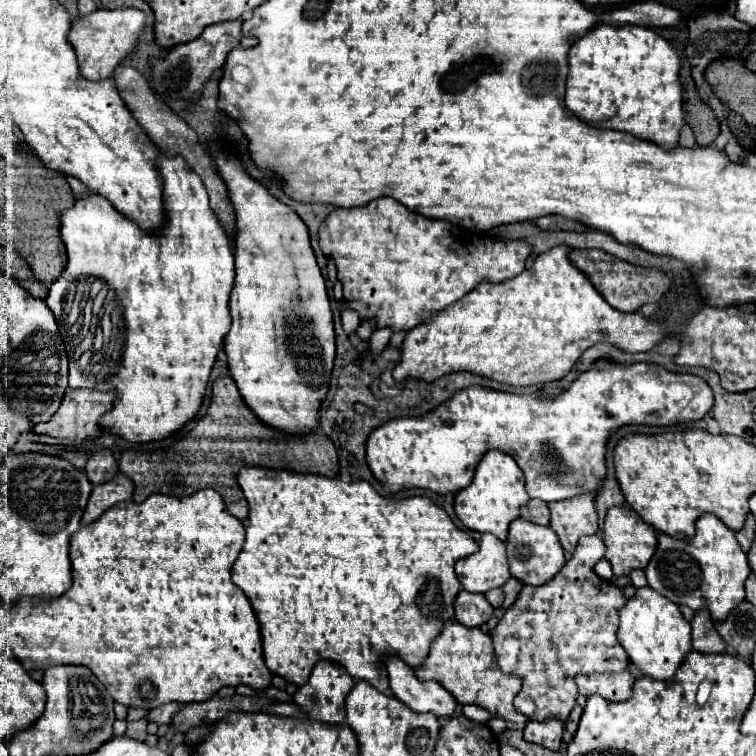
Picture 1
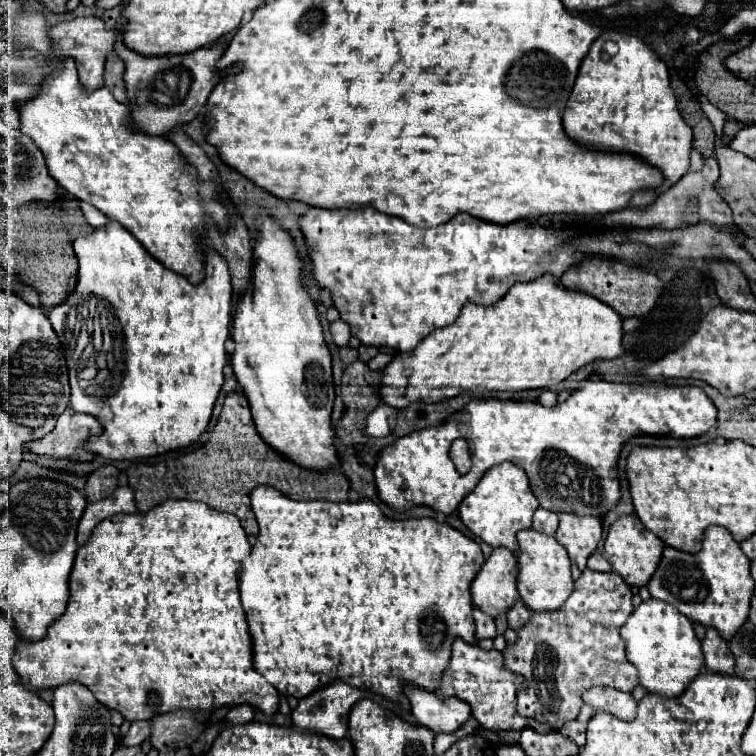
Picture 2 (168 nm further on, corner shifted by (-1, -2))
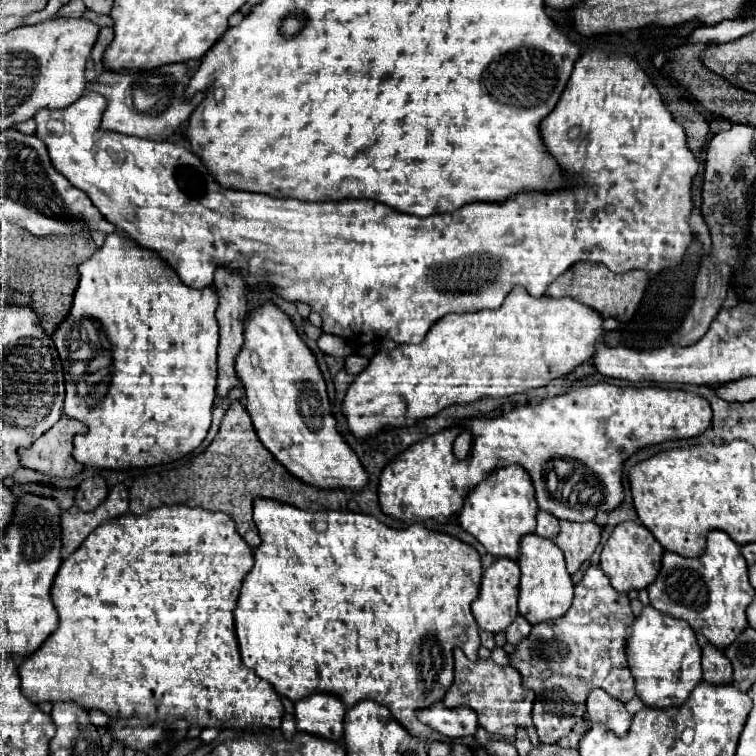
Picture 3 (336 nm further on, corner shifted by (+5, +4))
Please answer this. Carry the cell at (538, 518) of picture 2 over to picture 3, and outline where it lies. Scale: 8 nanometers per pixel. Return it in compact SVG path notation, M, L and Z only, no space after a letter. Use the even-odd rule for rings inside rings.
M547 511L537 513L537 529L535 529L537 535L553 539L557 535L557 529L559 529L559 521L553 515L549 515Z

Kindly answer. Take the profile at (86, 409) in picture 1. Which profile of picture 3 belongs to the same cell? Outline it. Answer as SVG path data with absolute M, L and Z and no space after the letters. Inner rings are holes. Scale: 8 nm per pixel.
M61 415L61 419L31 447L19 449L21 465L57 477L73 477L81 473L83 465L73 457L73 437L77 433L87 433L87 425Z

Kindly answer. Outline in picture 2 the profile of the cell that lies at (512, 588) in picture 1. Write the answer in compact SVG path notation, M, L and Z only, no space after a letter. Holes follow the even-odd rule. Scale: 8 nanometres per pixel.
M517 601L513 609L507 613L507 623L513 631L519 631L529 621L529 617L531 617L531 611L523 605L523 601Z

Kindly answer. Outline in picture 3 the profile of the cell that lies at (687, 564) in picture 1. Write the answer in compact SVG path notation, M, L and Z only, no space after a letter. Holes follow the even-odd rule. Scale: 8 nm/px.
M709 531L707 547L699 557L687 559L671 551L663 553L657 579L647 587L651 605L667 611L677 619L685 619L695 631L703 633L717 649L725 649L747 627L745 609L755 597L755 589L747 579L747 563L739 545L725 531Z

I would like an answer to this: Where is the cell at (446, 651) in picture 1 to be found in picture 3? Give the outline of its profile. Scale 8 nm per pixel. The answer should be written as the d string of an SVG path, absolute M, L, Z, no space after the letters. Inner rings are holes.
M457 649L453 651L455 657L455 679L443 697L445 707L459 707L469 705L477 717L479 725L487 729L495 737L513 739L517 727L529 727L531 721L531 707L535 693L521 685L521 675L511 665L499 665L493 659L477 659L471 661L467 655Z

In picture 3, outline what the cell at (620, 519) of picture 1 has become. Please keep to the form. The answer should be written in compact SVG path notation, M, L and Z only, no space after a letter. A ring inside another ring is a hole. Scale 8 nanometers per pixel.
M625 521L613 529L607 543L603 545L601 569L609 575L609 581L617 591L621 593L637 591L637 589L645 589L647 583L655 579L661 567L661 555L663 555L663 547L657 543L657 539L653 539L647 527L643 527L637 521Z

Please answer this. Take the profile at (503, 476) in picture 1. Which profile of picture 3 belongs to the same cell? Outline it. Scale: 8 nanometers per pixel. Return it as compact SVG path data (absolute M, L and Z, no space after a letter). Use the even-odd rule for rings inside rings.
M507 465L493 471L487 479L483 479L465 495L459 521L461 527L471 533L479 543L483 543L483 547L491 555L517 559L519 539L535 531L537 511L539 507L535 501L535 489L529 475L519 465Z

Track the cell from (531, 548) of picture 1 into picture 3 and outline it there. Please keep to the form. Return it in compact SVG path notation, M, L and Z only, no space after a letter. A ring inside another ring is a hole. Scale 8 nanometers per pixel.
M535 533L523 535L519 549L519 567L521 567L521 583L519 583L519 613L529 619L531 625L557 619L565 615L565 611L571 607L573 599L573 581L565 569L563 551L545 537L539 537Z

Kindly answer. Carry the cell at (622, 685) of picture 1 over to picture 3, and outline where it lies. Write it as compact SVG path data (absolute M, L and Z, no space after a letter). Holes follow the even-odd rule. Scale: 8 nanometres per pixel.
M593 689L587 697L587 717L593 723L603 723L617 735L625 735L631 725L631 715L625 703L611 699L603 689Z

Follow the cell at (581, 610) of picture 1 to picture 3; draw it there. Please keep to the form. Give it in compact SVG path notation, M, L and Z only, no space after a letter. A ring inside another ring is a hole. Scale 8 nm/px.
M591 565L583 579L575 585L575 597L571 609L555 621L543 621L531 627L531 633L515 645L515 651L509 653L511 665L521 673L523 687L535 691L533 703L533 723L541 743L557 743L567 735L573 725L585 717L585 701L593 687L605 689L611 697L627 703L635 695L635 681L625 657L625 637L627 627L633 621L633 611L629 607L629 597L625 593L613 591L609 577L599 565Z

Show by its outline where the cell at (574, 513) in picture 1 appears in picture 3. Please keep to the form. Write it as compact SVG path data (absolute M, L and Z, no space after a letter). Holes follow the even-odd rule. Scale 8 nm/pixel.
M559 521L559 533L553 539L555 545L563 551L567 561L567 571L579 571L581 563L587 561L595 547L601 541L601 527L593 521L573 523L573 521Z

